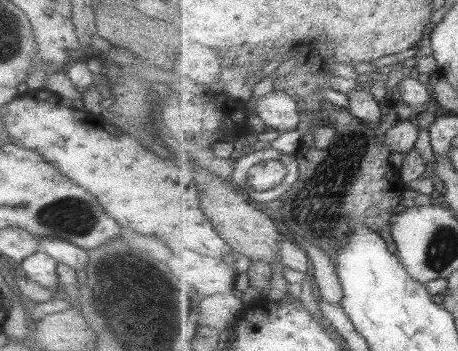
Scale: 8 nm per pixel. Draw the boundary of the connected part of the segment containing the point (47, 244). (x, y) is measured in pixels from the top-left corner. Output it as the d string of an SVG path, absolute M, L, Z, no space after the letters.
M41 238L38 242L38 249L50 256L57 264L64 264L74 271L84 270L87 267L87 252L78 246L54 238Z

